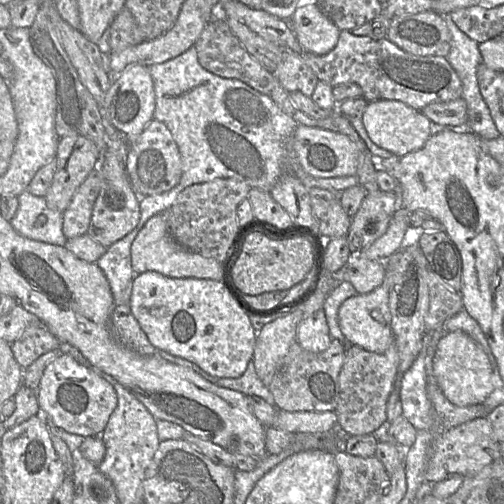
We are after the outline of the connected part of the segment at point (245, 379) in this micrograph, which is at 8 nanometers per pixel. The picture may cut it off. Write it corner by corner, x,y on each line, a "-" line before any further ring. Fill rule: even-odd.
251,359
248,363
247,369
245,372
238,378
220,378
217,381
213,382
211,380
208,380
220,387
228,388
231,390
235,390
238,392
241,392
247,396
257,396
262,398
264,401
266,401
268,404
275,405
274,397
272,393
270,392
269,388
263,384
259,376
257,375
255,365
253,362
253,359

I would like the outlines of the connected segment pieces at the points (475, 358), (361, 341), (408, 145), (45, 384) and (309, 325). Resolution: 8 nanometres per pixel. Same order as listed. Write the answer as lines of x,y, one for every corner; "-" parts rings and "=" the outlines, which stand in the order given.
456,330
443,336
433,358
435,380
454,405
468,407
483,404
494,389
493,370
483,348
466,333
=
386,276
377,289
346,299
338,311
339,326
348,345
356,345
374,353
384,353
394,342
389,308
389,289
=
397,100
369,102
362,120
371,140
381,148
398,156
405,156
422,148
433,134
433,126
435,126
419,110
=
62,353
44,370
38,401
41,412
53,425
68,433
91,437
102,435
118,399
114,387
96,369
=
323,308
300,322
297,341
303,349
313,353
321,353
329,347
332,336

